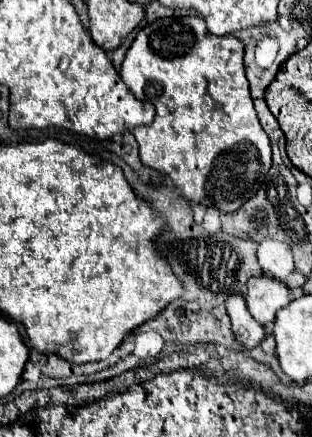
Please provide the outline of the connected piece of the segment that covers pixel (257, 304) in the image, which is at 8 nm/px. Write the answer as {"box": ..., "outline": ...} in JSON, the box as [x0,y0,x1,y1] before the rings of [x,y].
{"box":[245,276,291,326],"outline":[[[267,276],[251,278],[247,282],[245,302],[247,302],[247,310],[251,312],[251,316],[259,324],[269,326],[275,320],[277,310],[281,310],[283,306],[291,302],[289,288],[275,278],[267,278]]]}

